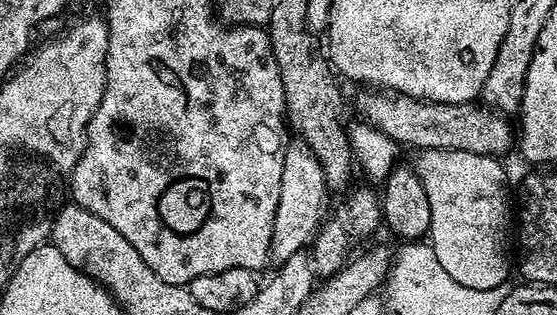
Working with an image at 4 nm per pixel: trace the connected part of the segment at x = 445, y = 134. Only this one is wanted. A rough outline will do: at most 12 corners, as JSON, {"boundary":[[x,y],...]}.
{"boundary":[[393,92],[358,98],[361,117],[418,152],[503,156],[497,109],[423,102]]}

